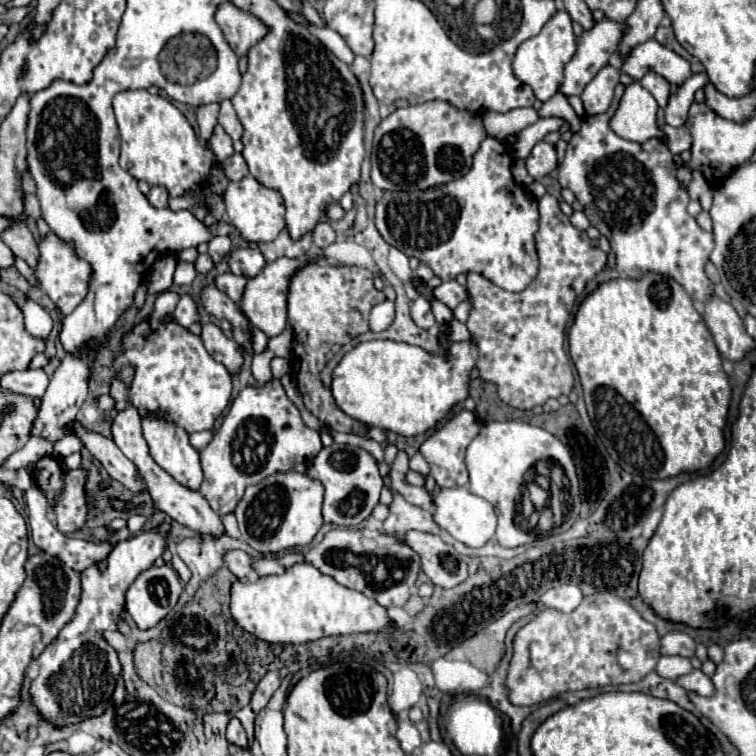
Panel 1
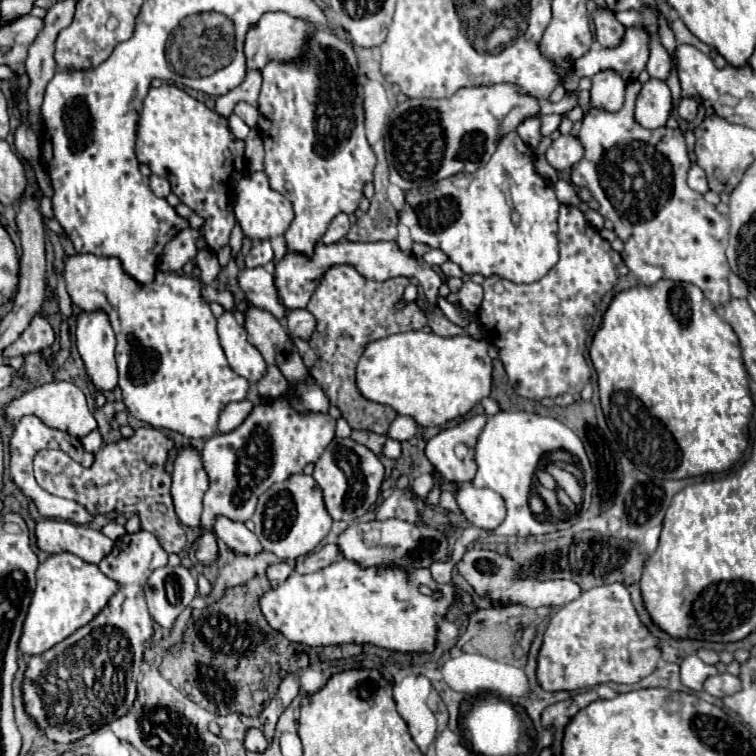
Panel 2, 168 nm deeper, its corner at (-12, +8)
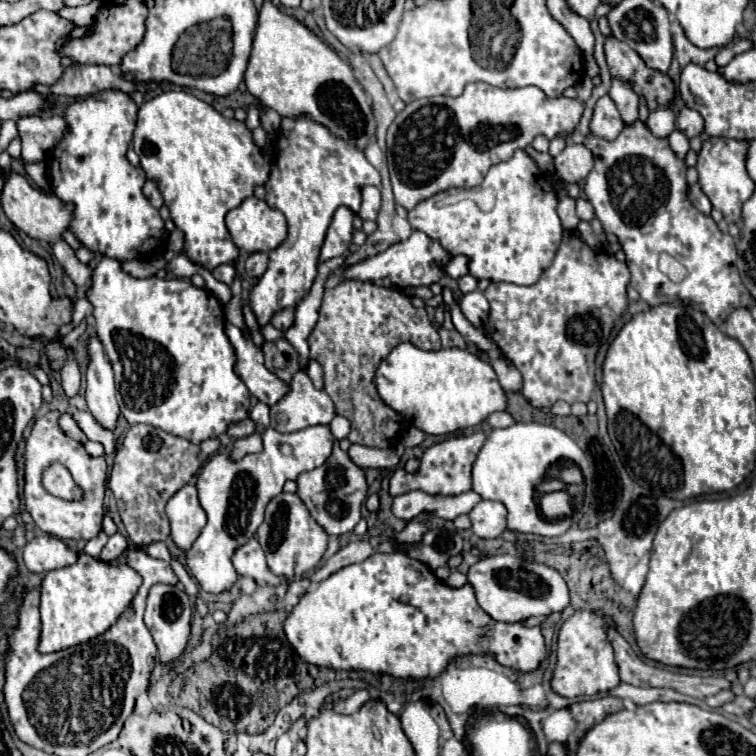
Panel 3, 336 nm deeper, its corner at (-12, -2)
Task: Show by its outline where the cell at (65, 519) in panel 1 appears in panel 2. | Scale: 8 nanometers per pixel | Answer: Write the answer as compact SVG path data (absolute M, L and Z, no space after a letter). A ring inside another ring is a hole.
M138 428L130 438L122 438L118 442L102 446L100 452L96 452L96 460L90 468L80 466L61 450L42 450L34 458L34 476L42 488L62 498L76 500L94 516L108 514L112 510L130 512L132 508L132 512L140 518L142 530L156 534L158 542L168 554L178 554L186 546L186 536L178 516L174 514L170 498L170 474L164 470L164 464L168 462L168 452L172 448L174 442L162 430ZM45 473L50 478L45 478Z

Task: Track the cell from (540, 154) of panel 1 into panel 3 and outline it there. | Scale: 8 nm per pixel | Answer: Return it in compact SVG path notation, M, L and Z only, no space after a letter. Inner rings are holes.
M566 144L554 158L554 166L564 182L580 182L592 170L592 152L584 144Z

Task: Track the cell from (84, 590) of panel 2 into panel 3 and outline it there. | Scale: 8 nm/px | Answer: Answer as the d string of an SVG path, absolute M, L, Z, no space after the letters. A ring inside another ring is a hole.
M88 554L72 566L50 570L40 586L42 634L38 650L50 654L100 636L118 620L120 612L128 608L140 584L140 574L130 566L114 566Z

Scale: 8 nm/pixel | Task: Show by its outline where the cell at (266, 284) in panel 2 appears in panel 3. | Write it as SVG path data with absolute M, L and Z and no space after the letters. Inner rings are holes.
M282 308L272 316L272 326L278 330L292 326L292 322L294 322L294 308Z

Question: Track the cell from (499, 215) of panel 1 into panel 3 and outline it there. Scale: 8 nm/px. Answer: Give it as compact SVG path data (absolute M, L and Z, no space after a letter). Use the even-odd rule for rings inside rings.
M516 150L510 160L494 164L488 170L488 178L484 180L484 186L492 186L496 192L496 204L490 212L480 212L476 204L470 200L462 200L452 206L440 206L442 194L434 194L432 198L422 200L420 204L416 204L414 210L408 212L412 230L420 230L428 234L430 238L438 240L450 256L458 256L458 254L466 256L468 270L476 280L486 278L492 282L510 282L518 286L536 284L542 272L552 264L556 250L560 246L560 240L562 240L564 228L556 214L556 204L558 204L556 190L552 188L550 180L538 170L536 162L524 150Z

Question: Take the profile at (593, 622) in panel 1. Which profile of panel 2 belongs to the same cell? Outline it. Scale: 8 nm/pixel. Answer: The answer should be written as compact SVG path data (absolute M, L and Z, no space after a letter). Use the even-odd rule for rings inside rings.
M608 584L604 588L598 586L582 592L580 598L564 604L556 614L552 614L552 620L544 636L544 646L538 654L538 682L544 690L550 692L558 690L572 692L582 688L594 688L606 682L634 684L644 676L652 674L658 662L660 662L658 638L652 636L650 630L640 622L628 590L622 584Z

